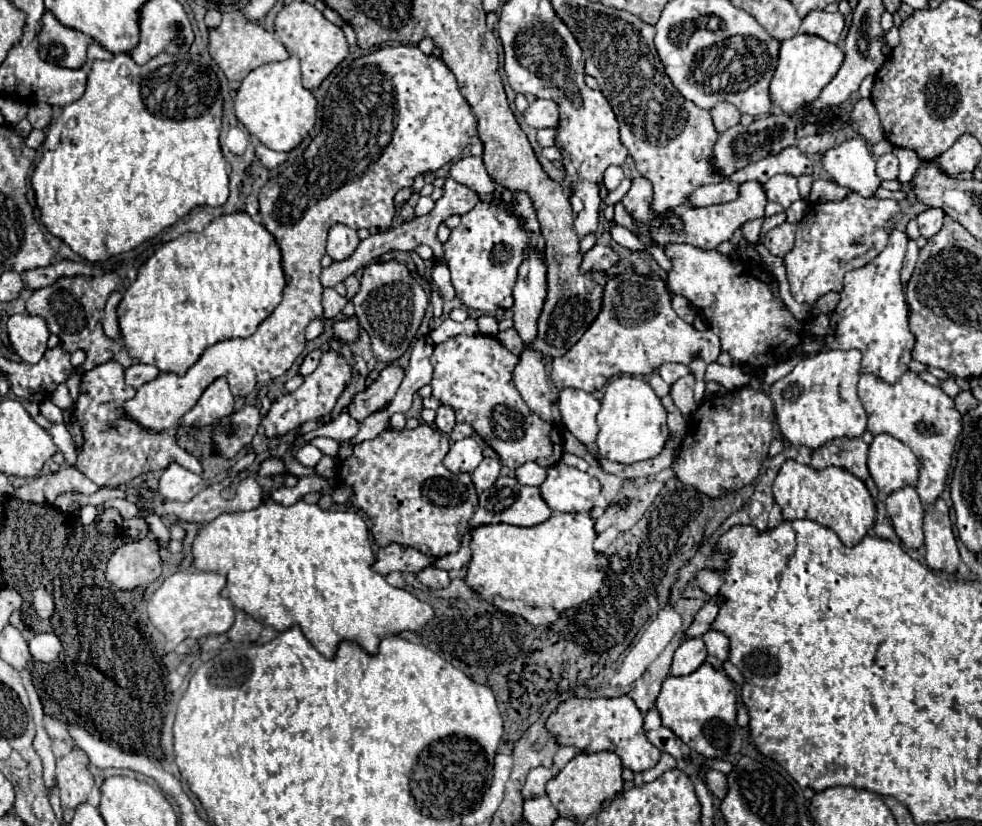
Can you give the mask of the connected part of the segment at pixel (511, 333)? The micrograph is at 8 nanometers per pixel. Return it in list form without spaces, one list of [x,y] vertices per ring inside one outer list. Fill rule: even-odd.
[[[507,329],[507,331],[497,333],[497,339],[499,339],[513,355],[521,355],[525,343],[521,341],[521,337],[519,337],[519,333],[517,333],[515,329]]]

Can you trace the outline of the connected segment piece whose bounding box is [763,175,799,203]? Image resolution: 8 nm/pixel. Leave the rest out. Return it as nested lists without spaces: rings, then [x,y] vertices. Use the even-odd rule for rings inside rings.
[[[775,175],[773,179],[769,179],[769,183],[763,185],[763,189],[765,193],[787,193],[787,197],[791,197],[791,203],[799,199],[797,179],[789,175]]]

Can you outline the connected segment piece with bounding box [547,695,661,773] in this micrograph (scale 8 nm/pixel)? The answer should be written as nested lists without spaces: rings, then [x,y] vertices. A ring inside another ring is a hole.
[[[631,697],[615,699],[569,699],[547,719],[547,729],[561,745],[573,745],[579,751],[613,751],[621,757],[623,767],[645,771],[657,765],[661,751],[649,743],[643,731],[643,715]]]

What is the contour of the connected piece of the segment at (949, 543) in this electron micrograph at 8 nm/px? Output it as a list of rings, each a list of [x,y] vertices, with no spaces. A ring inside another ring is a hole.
[[[939,497],[933,505],[927,505],[923,517],[925,533],[925,561],[931,569],[955,573],[959,565],[959,551],[951,531],[949,509]]]

